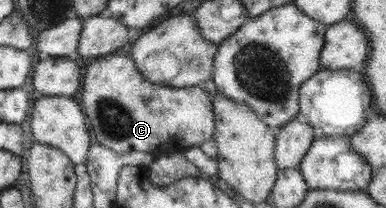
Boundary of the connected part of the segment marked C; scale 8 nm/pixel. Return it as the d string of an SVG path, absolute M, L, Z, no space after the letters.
M124 53L99 57L88 65L84 73L80 105L88 120L93 140L104 144L104 147L112 149L118 155L130 151L143 151L155 156L174 151L183 152L189 147L201 146L212 140L215 132L212 99L202 85L171 89L166 85L150 83L140 75L132 57Z

